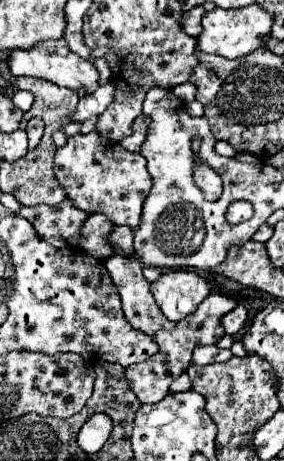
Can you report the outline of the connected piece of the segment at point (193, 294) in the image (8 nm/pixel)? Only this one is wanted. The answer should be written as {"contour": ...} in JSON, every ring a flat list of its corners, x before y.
{"contour":[[184,269,162,273,158,281,150,283,150,291,160,311,170,321,182,321,186,315,194,313,210,293,208,283,200,275]]}

